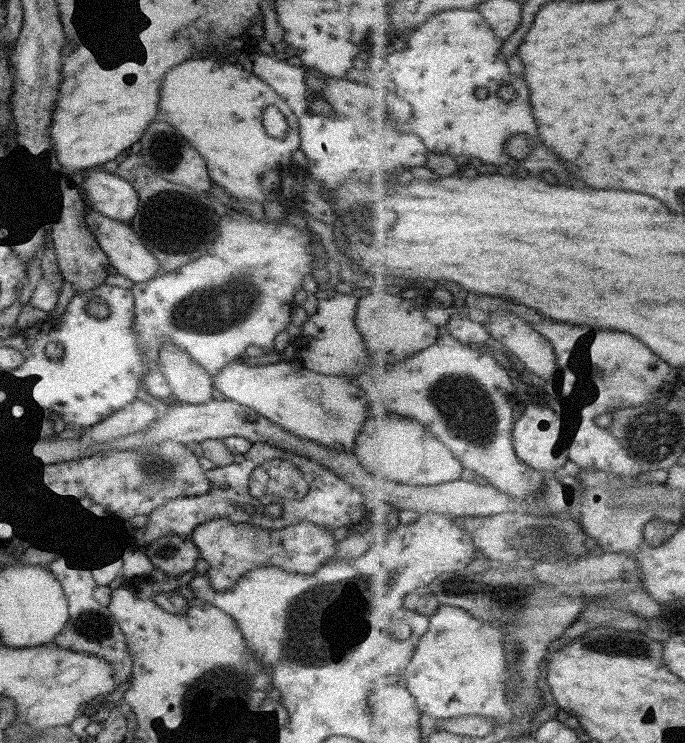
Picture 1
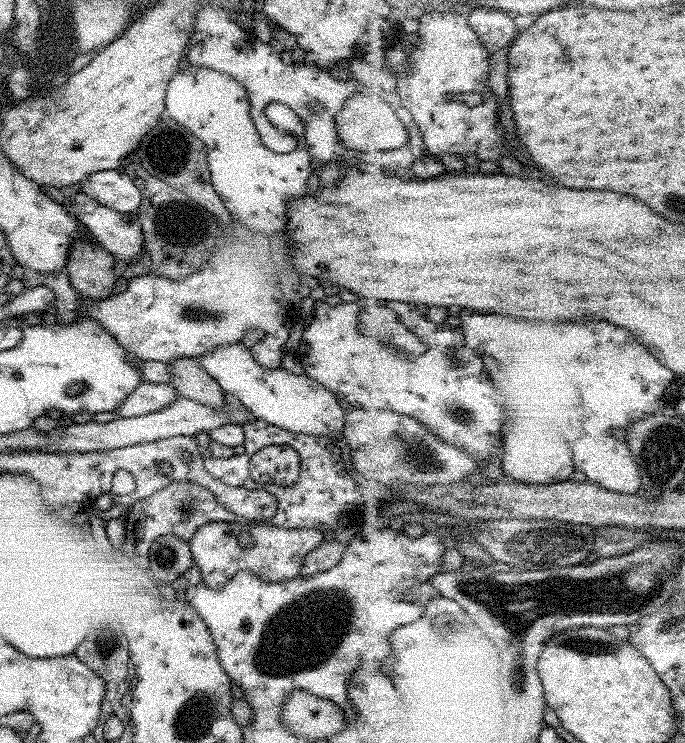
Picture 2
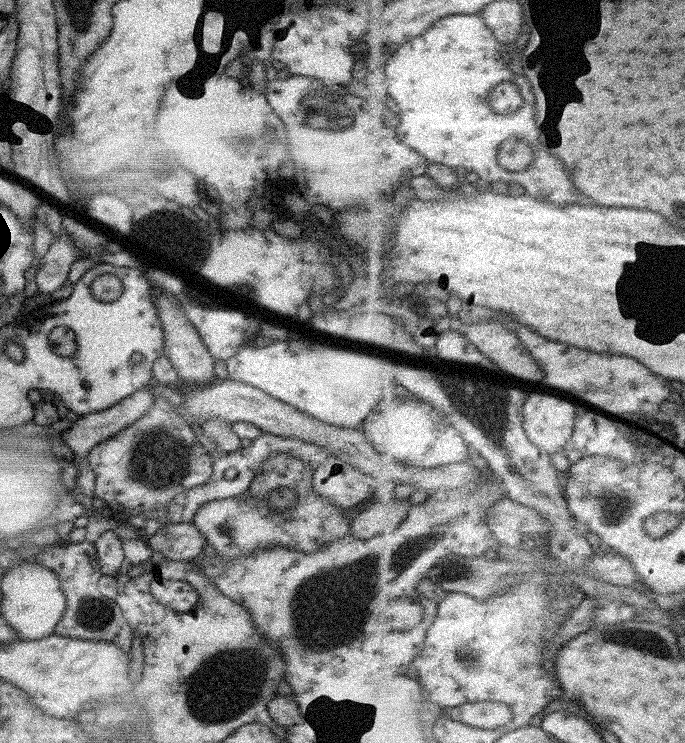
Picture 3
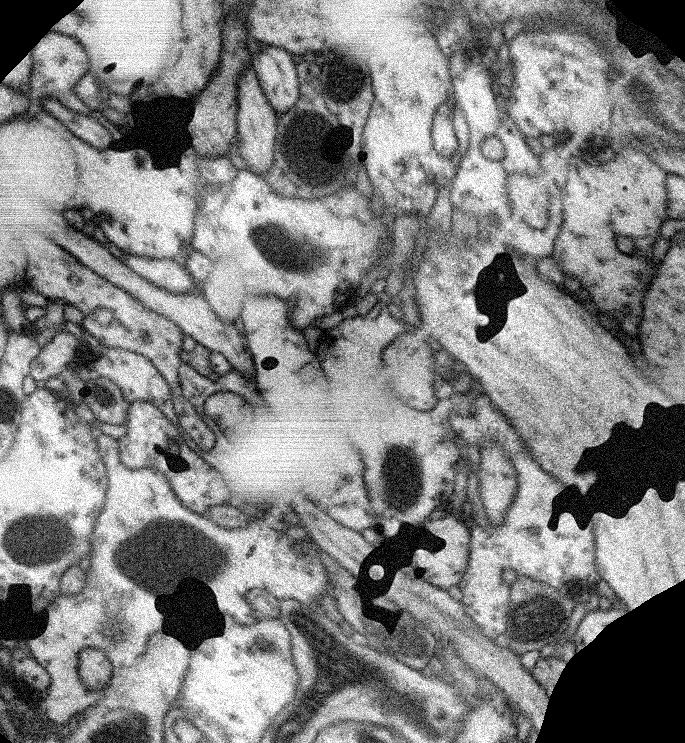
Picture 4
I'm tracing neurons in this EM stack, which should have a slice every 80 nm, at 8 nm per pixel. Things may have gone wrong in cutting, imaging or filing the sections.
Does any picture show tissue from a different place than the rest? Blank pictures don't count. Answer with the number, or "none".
none

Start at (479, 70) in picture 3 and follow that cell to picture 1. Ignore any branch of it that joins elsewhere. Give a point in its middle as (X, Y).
(438, 69)

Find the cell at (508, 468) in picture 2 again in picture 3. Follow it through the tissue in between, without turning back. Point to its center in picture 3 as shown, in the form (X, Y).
(550, 419)

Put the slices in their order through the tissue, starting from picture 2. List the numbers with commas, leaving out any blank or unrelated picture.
2, 4, 1, 3

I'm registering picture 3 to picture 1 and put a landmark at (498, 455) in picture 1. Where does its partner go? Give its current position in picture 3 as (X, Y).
(505, 438)

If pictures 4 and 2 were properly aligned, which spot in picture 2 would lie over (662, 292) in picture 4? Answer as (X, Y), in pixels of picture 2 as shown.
(537, 112)

